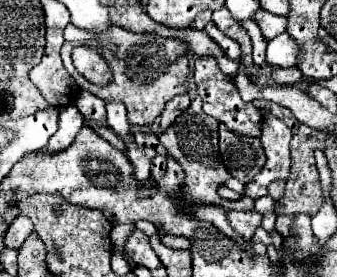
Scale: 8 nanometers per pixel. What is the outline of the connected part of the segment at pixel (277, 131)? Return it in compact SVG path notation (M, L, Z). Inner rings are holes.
M275 115L265 117L263 123L263 135L261 135L261 143L265 149L265 165L259 171L259 175L245 183L243 195L251 197L251 199L259 199L269 195L267 187L273 181L285 181L289 175L289 141L291 141L291 129L277 119Z

